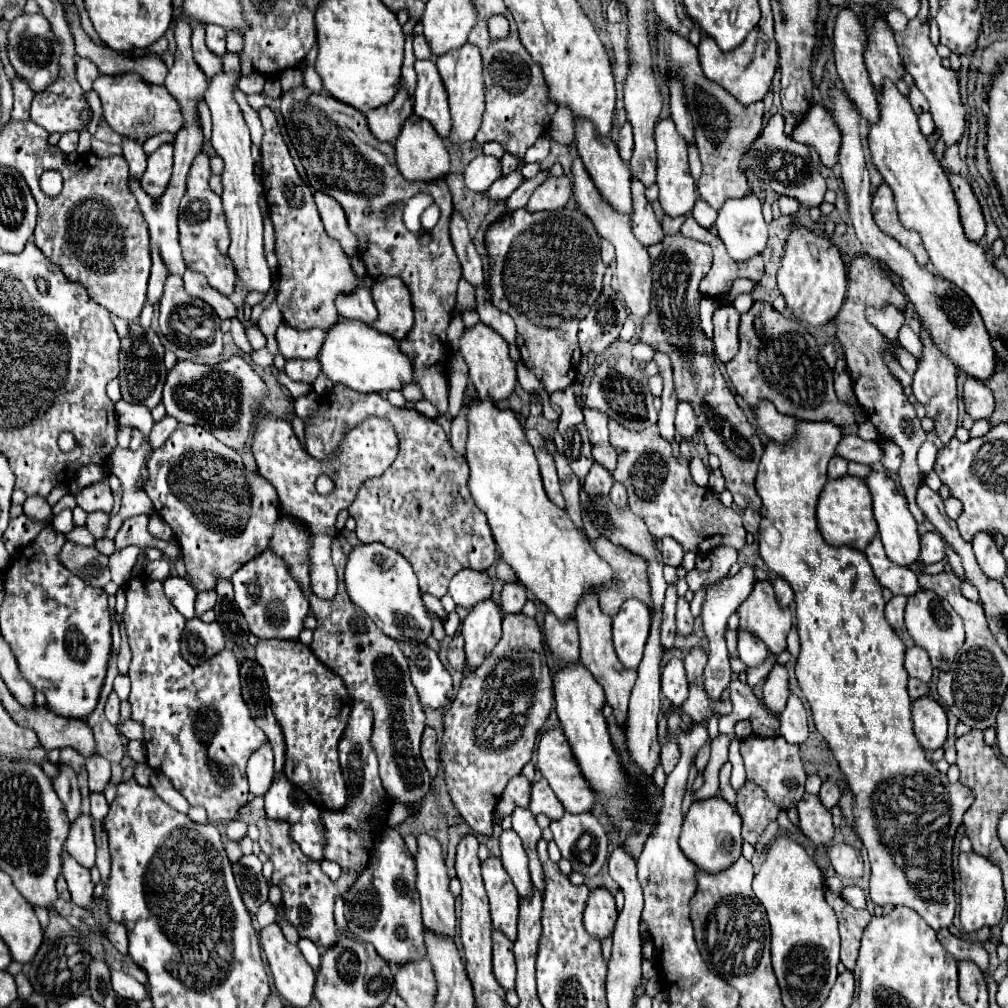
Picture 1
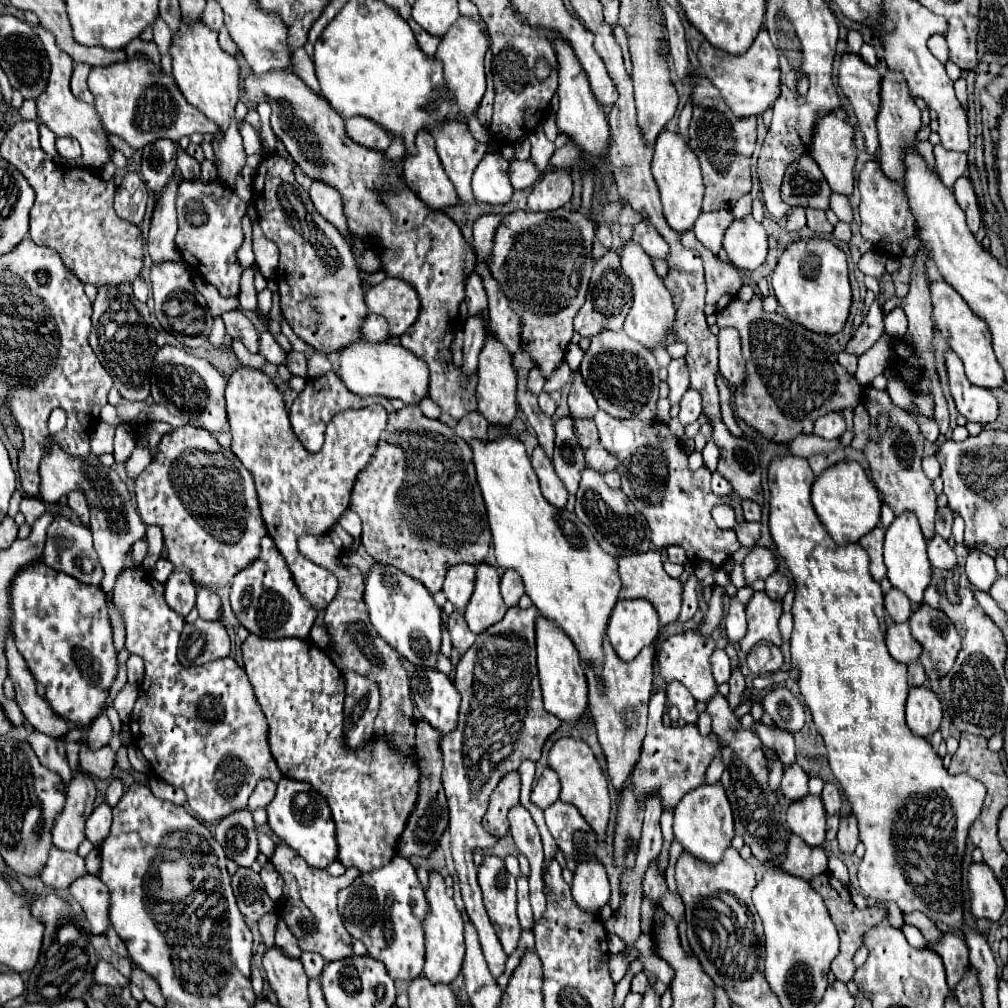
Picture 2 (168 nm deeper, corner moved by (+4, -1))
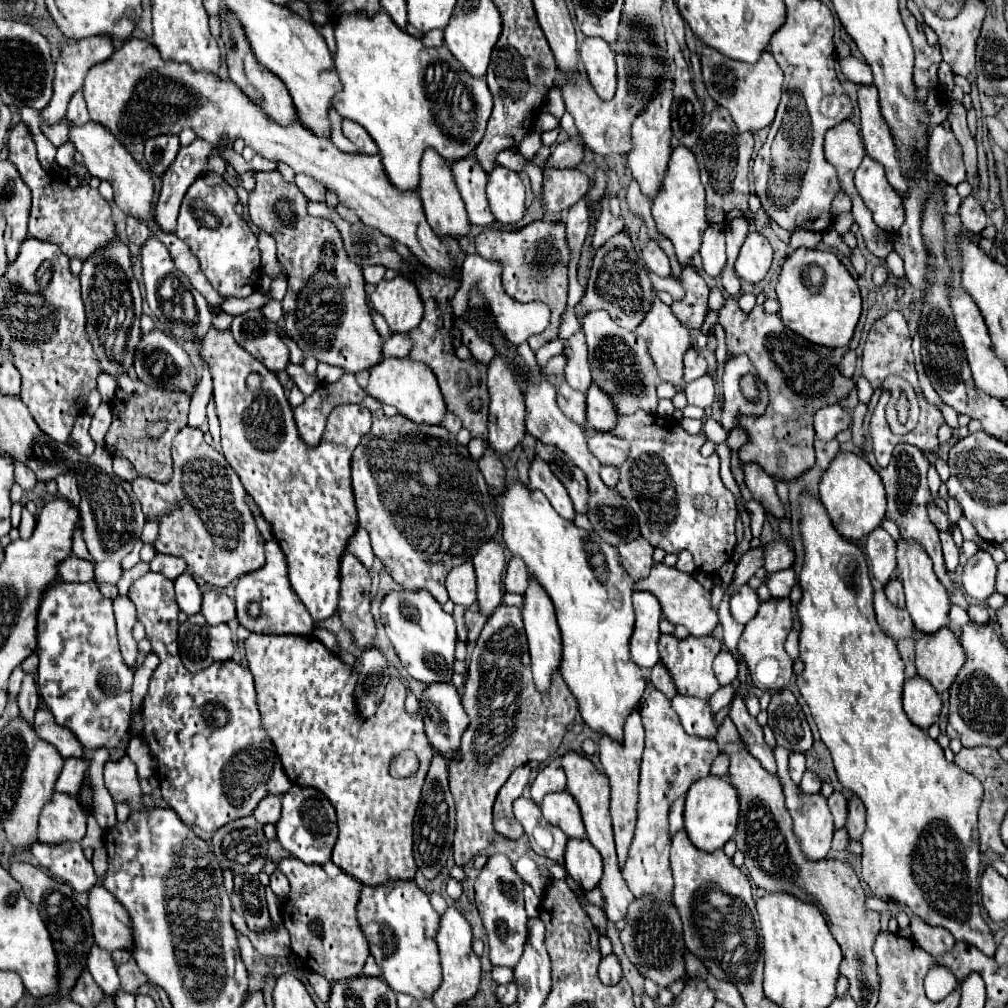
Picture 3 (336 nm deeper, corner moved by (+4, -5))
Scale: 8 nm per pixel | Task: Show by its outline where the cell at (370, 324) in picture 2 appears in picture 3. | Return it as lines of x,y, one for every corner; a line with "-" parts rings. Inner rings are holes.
390,334
390,336
384,340
382,354
384,354
384,356
406,358
410,348
412,348
412,344
410,344
410,338
408,338
408,334

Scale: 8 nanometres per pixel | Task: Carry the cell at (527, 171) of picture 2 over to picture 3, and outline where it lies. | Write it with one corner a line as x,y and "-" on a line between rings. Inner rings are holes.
570,138
556,146
556,150
544,162
542,170
546,170
546,168
574,168
582,160
582,150
584,150
582,138
578,138
578,140

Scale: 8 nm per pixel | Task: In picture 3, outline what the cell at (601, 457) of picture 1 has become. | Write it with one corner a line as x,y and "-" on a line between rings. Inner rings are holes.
562,382
562,386
558,388
558,406
560,406
560,410
568,418
572,418
572,422
576,422
578,426
584,426
586,428
584,402
586,402
586,396
584,394
578,394
566,382

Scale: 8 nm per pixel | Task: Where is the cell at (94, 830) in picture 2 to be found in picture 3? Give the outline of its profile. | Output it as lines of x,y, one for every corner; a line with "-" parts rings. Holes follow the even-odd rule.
100,846
94,850
94,856
92,856
92,864
94,864
94,870
98,874
98,882
102,880
104,872
106,872
106,866
108,866
108,854
106,854
106,848

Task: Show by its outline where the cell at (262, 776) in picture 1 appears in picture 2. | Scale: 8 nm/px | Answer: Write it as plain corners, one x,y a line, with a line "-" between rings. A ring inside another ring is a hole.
260,780
248,800
248,810
266,808
274,800
274,796
276,796
276,784
272,780

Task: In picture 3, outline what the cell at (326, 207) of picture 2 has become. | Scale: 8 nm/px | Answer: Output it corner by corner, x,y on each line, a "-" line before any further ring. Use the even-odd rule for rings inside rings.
296,174
296,186
302,190
302,194
304,194
308,200
324,202
324,198
326,198
326,188
324,188
322,184
318,184
316,180
312,180
310,176

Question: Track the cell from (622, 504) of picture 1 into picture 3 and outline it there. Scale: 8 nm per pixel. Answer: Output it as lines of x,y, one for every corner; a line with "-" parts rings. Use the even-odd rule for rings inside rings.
602,466
600,470
600,478
608,488
616,488
618,482
618,468
616,466

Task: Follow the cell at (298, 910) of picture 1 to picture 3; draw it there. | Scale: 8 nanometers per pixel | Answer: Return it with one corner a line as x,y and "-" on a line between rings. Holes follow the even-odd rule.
282,858
278,870
290,880
290,896
282,902
282,920
292,938
292,952
300,954
304,964
328,982
360,976
370,952
356,922
356,902
362,884
346,872
330,878
322,866
308,866
296,858

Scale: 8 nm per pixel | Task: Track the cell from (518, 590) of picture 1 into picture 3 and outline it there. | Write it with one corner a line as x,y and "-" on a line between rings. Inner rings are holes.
510,558
506,566
504,588
510,594
524,594
524,590
528,588
528,570
520,558

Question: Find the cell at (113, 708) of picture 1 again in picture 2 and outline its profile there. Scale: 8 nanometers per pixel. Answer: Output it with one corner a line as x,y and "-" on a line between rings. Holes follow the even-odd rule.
102,714
102,716
98,716
98,718
94,720
94,724
90,726
88,736
84,738
84,742
90,746
90,750
96,750
96,748
102,748
104,744
108,744
110,736
112,736
110,720
108,720
106,714

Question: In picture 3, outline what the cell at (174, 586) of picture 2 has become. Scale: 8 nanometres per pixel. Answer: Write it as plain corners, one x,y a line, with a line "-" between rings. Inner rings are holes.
180,574
174,580
174,586
176,586
176,602
178,602
180,610
186,612
188,616
200,612
202,592
200,592
196,580
190,574

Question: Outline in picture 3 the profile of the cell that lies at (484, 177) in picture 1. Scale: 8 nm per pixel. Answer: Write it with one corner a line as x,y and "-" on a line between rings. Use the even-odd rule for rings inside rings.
494,166
488,174
486,196
490,210
496,220
504,224
514,224
524,214
524,184
518,172
512,172
504,166

